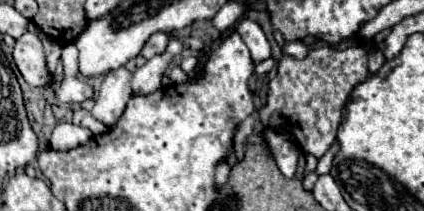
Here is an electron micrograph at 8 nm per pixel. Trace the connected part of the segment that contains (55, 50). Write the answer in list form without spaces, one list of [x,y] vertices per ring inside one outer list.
[[[29,21],[29,31],[31,33],[35,33],[39,39],[41,39],[41,43],[43,43],[43,49],[45,49],[45,59],[47,59],[47,69],[49,69],[49,73],[51,71],[55,71],[55,67],[57,67],[57,63],[59,63],[59,59],[61,59],[61,47],[55,43],[55,41],[51,41],[33,21]]]

